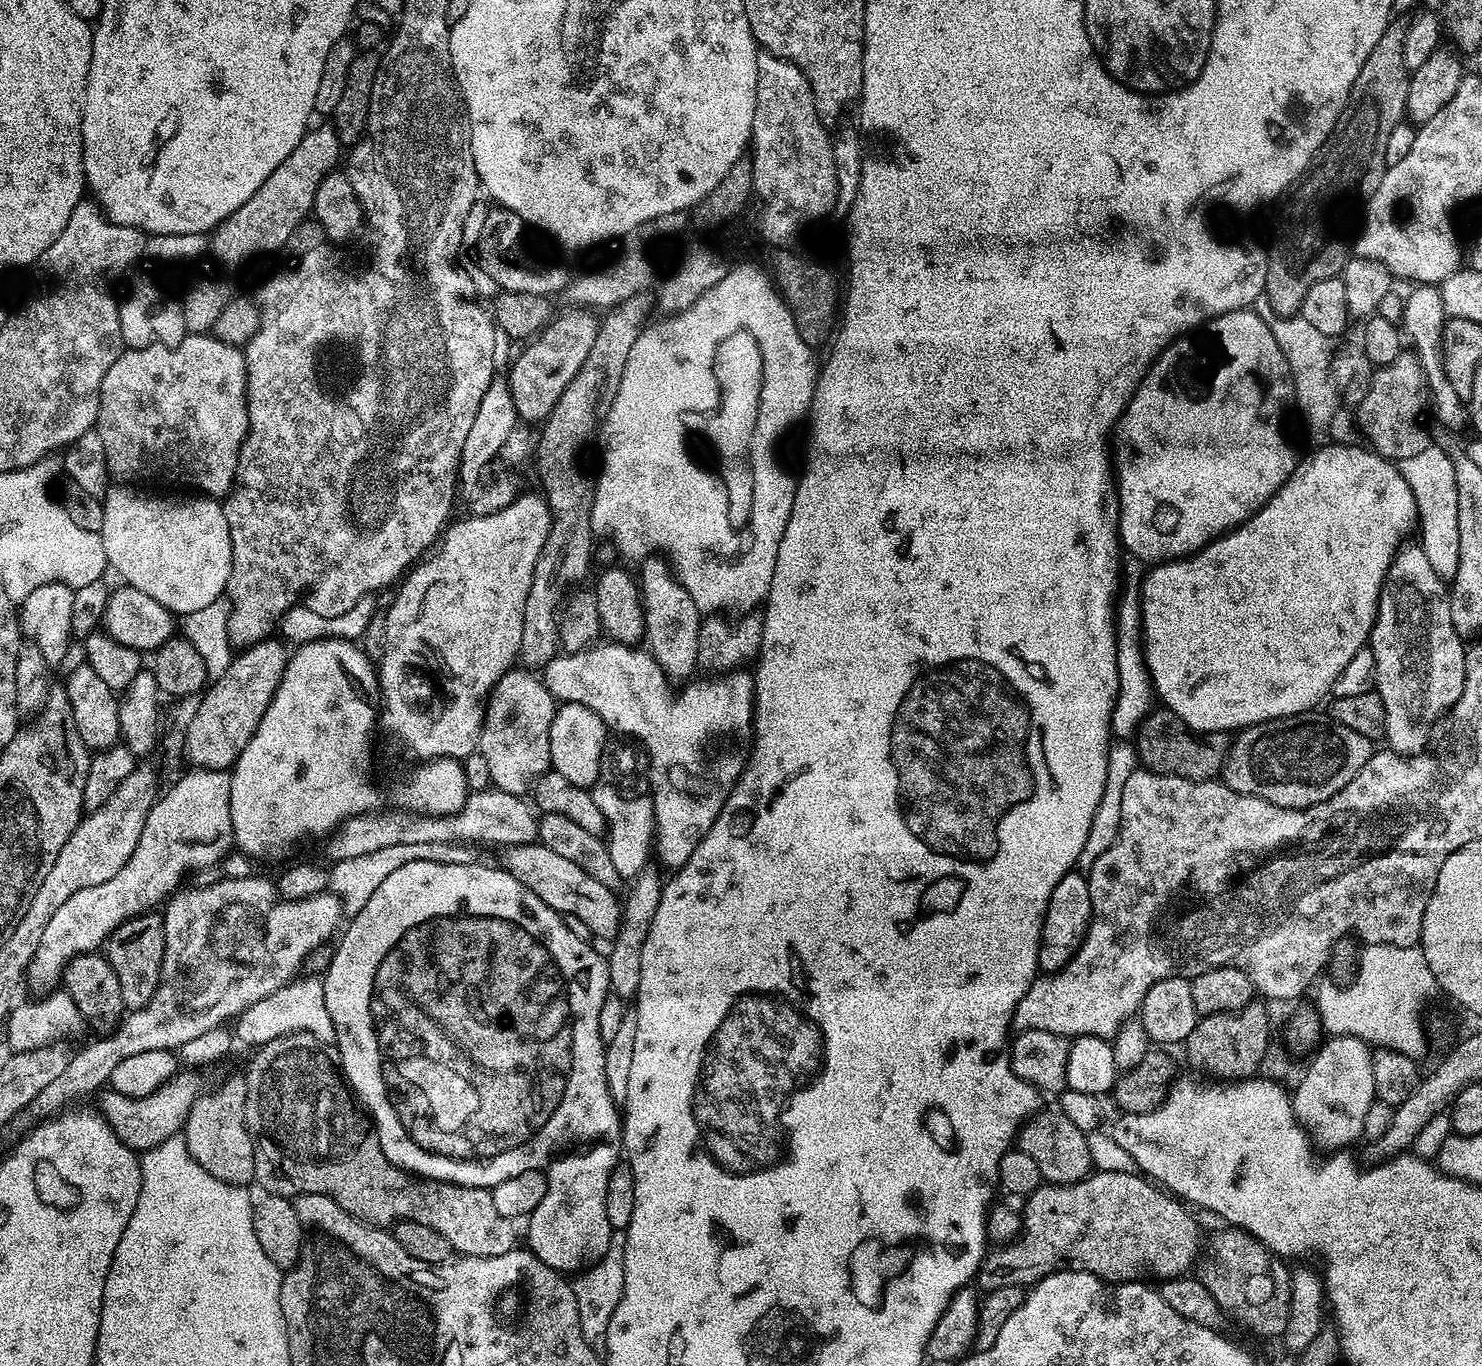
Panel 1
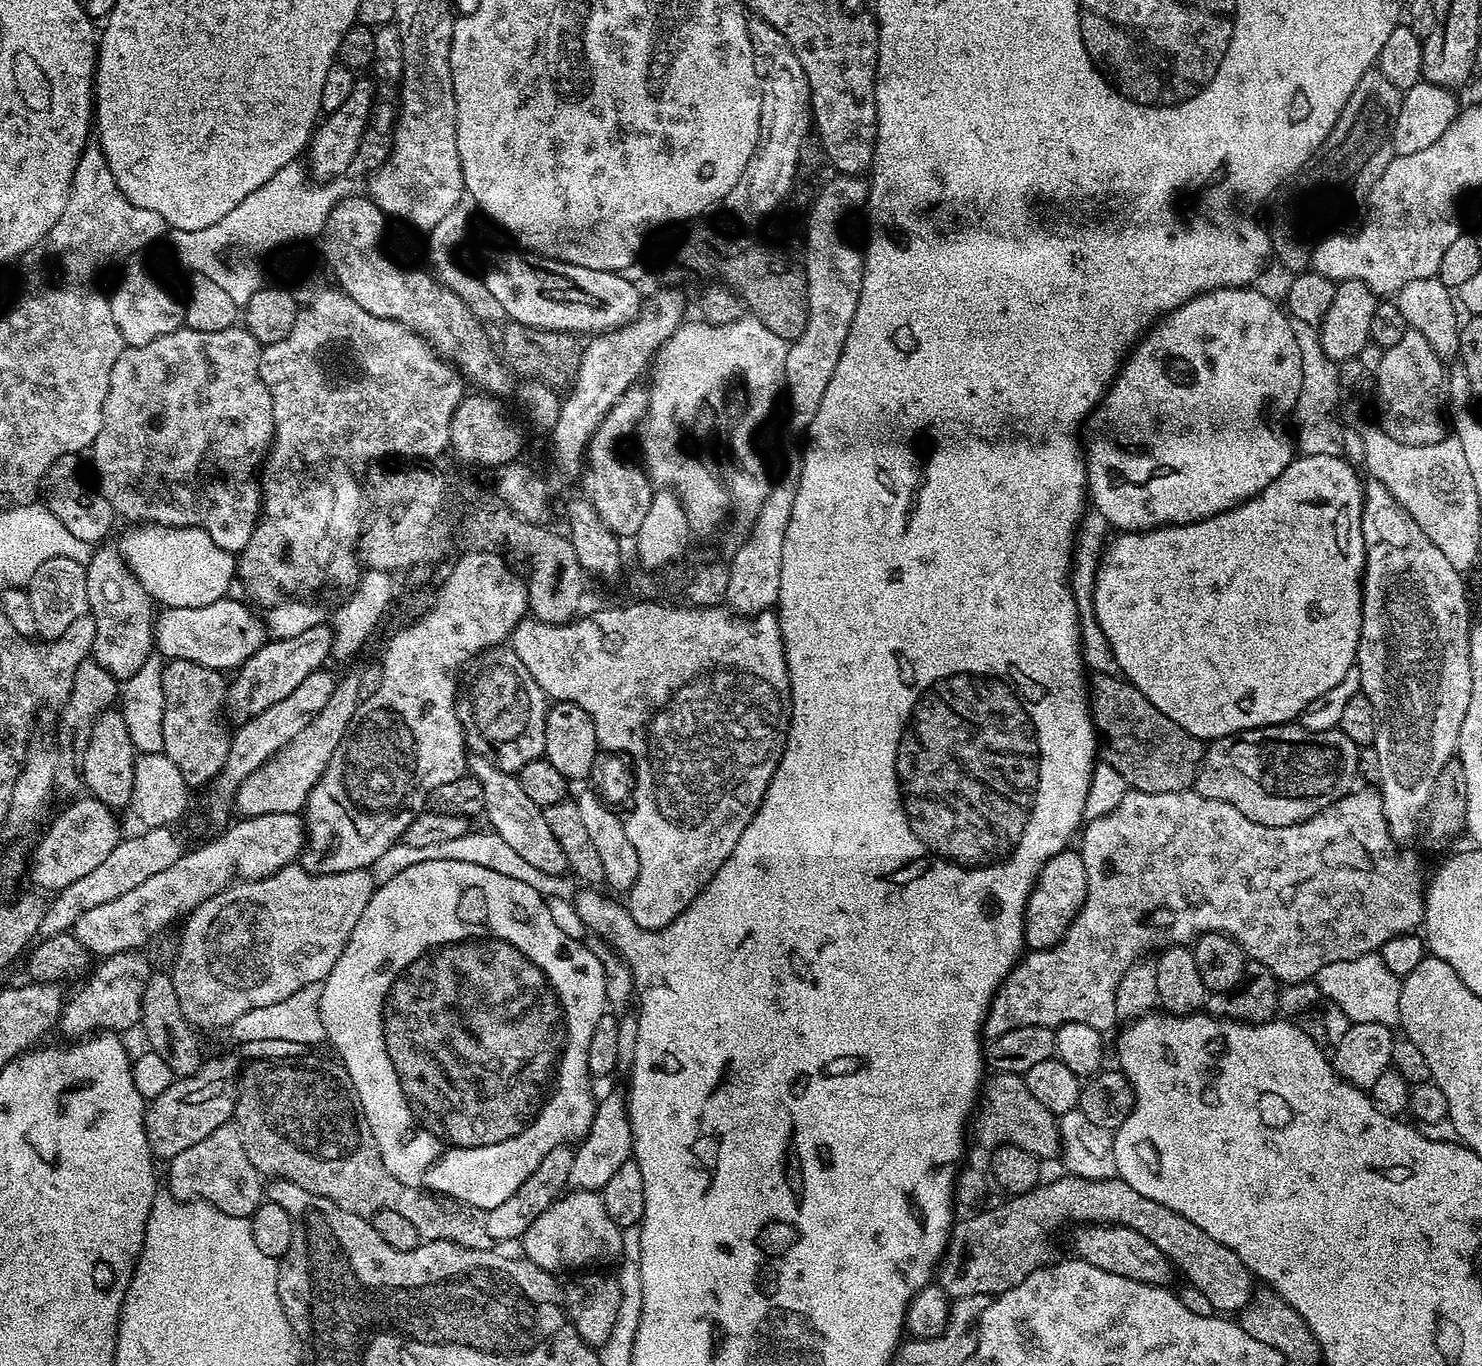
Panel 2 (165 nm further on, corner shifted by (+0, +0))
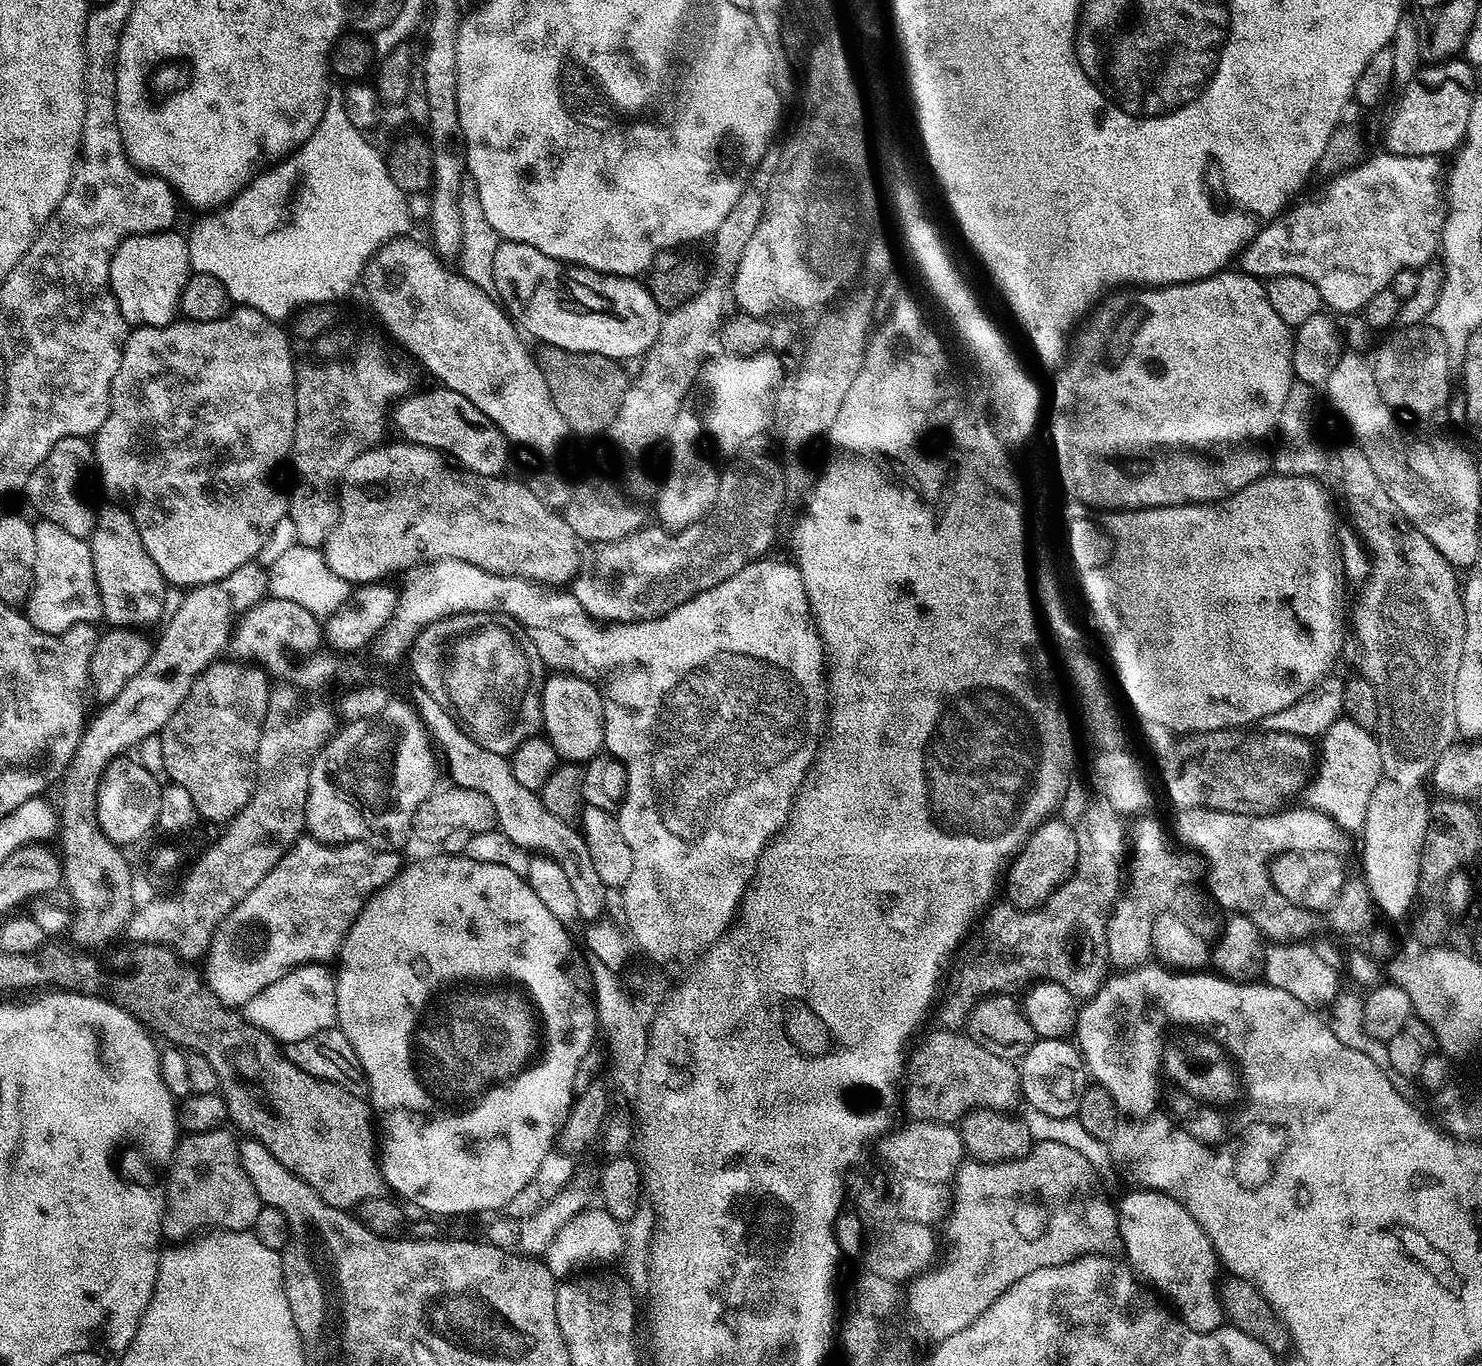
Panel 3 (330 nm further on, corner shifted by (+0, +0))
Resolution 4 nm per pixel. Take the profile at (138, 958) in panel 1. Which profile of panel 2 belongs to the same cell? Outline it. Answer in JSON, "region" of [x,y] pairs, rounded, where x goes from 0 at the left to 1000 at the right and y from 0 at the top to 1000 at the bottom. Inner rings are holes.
{"region":[[[113,711],[101,714],[97,718],[97,727],[94,731],[94,750],[97,758],[100,761],[99,766],[107,772],[112,780],[115,780],[117,788],[128,788],[135,783],[138,778],[138,771],[135,771],[135,761],[133,753],[123,742],[117,719]]]}

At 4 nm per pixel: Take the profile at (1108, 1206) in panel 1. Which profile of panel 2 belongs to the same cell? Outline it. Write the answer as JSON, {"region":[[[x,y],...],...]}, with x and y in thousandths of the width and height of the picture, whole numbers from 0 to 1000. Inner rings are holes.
{"region":[[[715,859],[713,864],[706,865],[702,865],[699,869],[695,870],[692,874],[689,876],[684,876],[678,878],[673,885],[664,884],[659,887],[658,889],[653,889],[651,893],[646,892],[642,897],[642,903],[640,905],[640,911],[637,913],[637,919],[635,919],[633,926],[633,939],[636,946],[638,947],[642,952],[646,950],[652,950],[655,947],[665,947],[667,950],[671,950],[675,948],[675,946],[682,944],[684,941],[687,941],[687,939],[690,939],[695,933],[698,933],[700,930],[711,925],[711,919],[710,919],[710,911],[707,907],[709,906],[710,902],[715,900],[717,896],[723,895],[723,898],[731,898],[733,896],[756,896],[758,899],[765,900],[768,903],[771,903],[776,909],[779,909],[779,912],[781,912],[781,915],[784,915],[785,919],[791,923],[793,930],[796,931],[800,934],[801,939],[805,943],[811,944],[811,947],[814,947],[814,950],[816,950],[816,956],[818,961],[821,962],[836,962],[844,950],[846,945],[846,935],[845,931],[838,924],[838,921],[835,921],[835,918],[833,915],[830,915],[827,912],[825,912],[825,909],[822,909],[820,906],[816,906],[816,903],[814,903],[814,900],[811,900],[809,898],[806,898],[806,895],[803,895],[800,892],[798,892],[792,886],[789,886],[787,883],[784,883],[781,880],[779,880],[776,877],[771,877],[771,874],[768,874],[768,871],[765,871],[763,868],[760,868],[760,865],[755,862],[751,862],[749,864],[733,864],[733,862],[729,862],[723,859]]]}

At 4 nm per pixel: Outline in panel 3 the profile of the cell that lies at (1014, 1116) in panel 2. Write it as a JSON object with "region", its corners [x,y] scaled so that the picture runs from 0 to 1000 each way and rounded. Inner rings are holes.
{"region":[[[631,754],[618,768],[613,769],[611,773],[611,781],[609,786],[609,794],[610,794],[610,811],[613,814],[615,820],[631,820],[636,823],[647,824],[648,821],[653,816],[654,814],[660,811],[667,811],[671,814],[680,814],[686,807],[688,807],[688,802],[690,805],[690,785],[688,785],[686,780],[679,775],[673,775],[673,772],[668,772],[668,769],[665,769],[663,766],[660,766],[660,763],[657,763],[657,760],[655,760],[648,754]]]}

